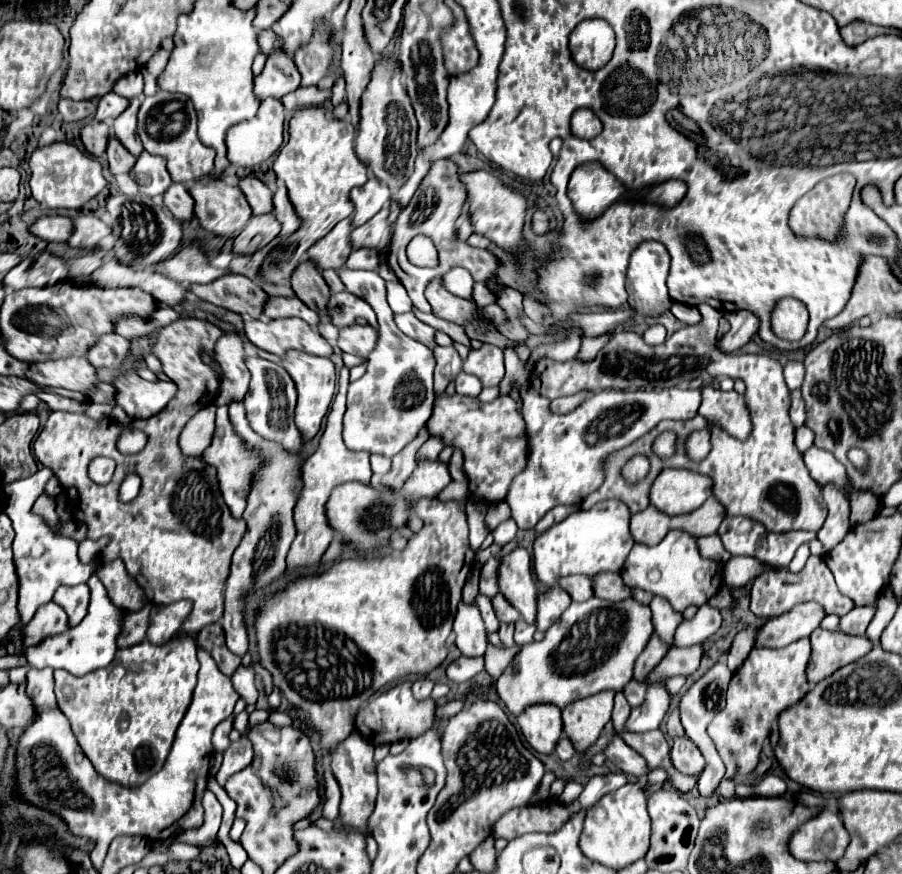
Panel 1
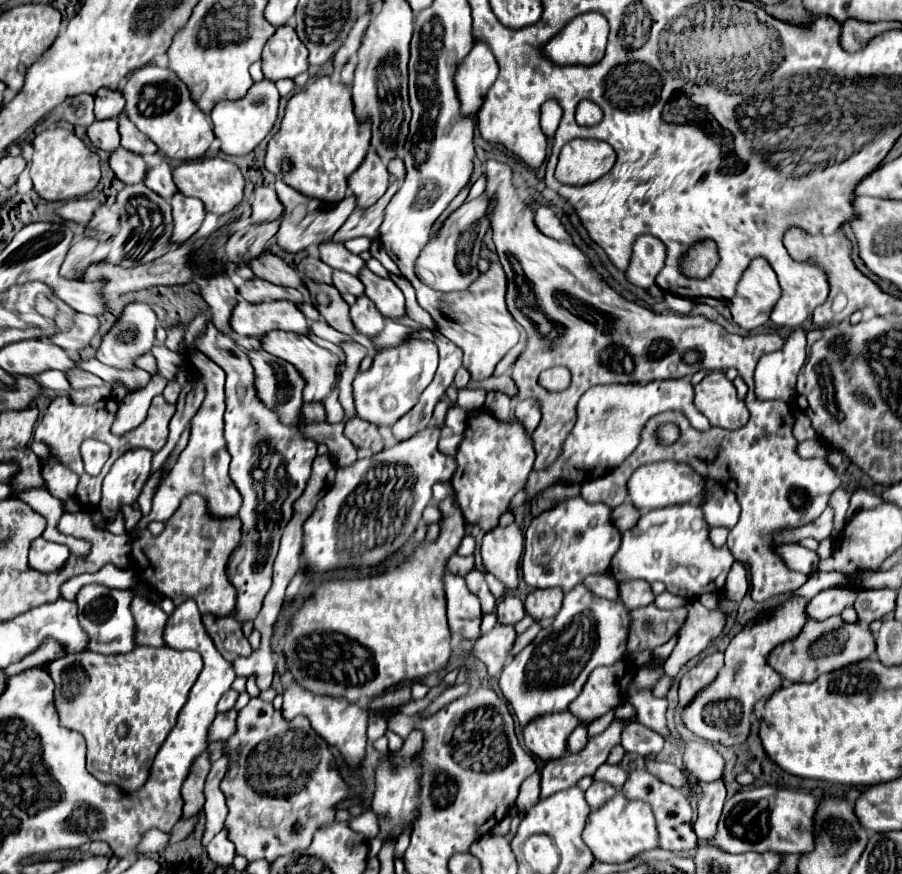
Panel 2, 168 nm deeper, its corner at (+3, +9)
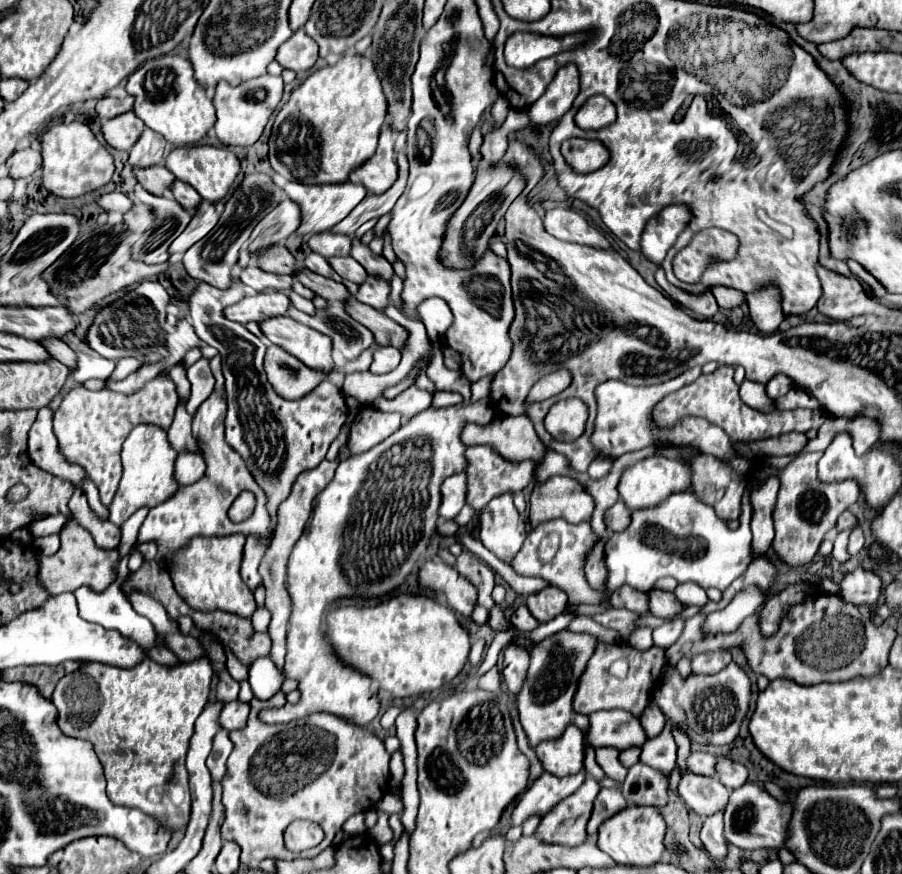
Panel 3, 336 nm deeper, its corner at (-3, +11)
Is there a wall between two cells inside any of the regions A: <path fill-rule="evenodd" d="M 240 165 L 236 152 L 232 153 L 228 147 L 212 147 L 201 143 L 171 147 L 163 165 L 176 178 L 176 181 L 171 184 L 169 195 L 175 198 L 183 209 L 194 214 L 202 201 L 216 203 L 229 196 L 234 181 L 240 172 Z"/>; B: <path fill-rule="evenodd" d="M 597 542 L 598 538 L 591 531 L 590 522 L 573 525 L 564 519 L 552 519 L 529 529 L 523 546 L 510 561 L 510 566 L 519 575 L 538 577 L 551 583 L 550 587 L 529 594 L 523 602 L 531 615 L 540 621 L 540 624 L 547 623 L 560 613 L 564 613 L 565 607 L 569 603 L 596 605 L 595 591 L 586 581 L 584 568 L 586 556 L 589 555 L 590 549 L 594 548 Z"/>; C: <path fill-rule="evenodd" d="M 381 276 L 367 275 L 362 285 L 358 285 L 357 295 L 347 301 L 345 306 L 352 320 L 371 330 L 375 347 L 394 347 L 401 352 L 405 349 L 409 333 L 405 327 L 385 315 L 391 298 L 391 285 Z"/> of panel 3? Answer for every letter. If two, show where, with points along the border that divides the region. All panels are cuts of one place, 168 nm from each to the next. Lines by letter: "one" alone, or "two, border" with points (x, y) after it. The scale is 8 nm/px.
A: two, border (176, 180), (187, 182), (204, 200)
B: two, border (551, 586), (554, 585), (560, 588), (566, 594), (569, 602)
C: two, border (353, 297), (360, 302), (365, 302), (383, 311)

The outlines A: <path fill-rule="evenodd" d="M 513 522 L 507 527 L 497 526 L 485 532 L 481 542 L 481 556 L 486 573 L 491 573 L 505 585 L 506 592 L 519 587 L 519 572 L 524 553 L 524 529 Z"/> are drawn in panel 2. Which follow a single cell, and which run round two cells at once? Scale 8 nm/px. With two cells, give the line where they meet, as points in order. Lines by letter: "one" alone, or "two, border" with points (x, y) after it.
A: one

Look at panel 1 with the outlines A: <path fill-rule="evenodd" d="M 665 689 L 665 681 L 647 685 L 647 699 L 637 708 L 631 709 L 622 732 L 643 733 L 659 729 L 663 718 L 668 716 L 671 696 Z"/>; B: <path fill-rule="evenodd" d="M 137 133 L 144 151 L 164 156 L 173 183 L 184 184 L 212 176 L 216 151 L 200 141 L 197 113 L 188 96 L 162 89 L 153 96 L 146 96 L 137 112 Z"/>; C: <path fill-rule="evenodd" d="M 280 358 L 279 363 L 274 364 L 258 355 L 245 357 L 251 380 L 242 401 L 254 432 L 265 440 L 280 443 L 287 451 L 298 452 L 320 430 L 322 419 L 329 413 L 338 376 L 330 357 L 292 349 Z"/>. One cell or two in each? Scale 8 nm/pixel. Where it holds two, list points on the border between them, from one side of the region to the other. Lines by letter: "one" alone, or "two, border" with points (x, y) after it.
A: one
B: one
C: two, border (278, 363), (294, 382), (294, 423), (306, 441)

